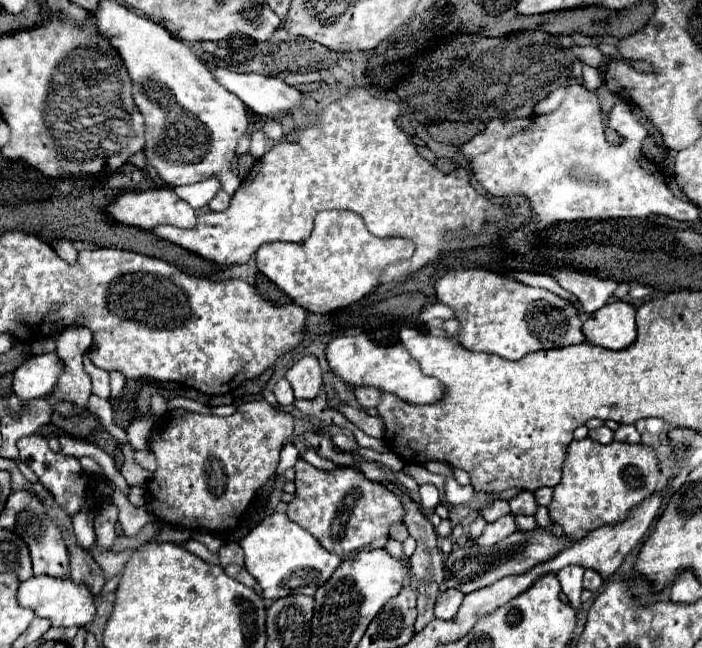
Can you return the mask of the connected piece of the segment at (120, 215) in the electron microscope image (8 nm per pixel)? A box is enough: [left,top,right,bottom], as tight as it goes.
[106,188,196,230]

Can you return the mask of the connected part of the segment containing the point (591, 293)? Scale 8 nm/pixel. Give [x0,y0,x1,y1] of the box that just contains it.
[554,268,618,314]

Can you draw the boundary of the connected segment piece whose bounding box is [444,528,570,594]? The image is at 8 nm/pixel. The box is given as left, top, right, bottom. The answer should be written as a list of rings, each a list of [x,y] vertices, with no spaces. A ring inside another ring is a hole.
[[[536,528],[530,532],[514,532],[512,536],[504,538],[502,542],[490,546],[490,548],[482,548],[482,546],[470,546],[470,548],[458,548],[452,550],[444,562],[444,582],[446,588],[456,588],[464,594],[476,592],[480,588],[486,588],[490,584],[494,584],[496,580],[504,578],[504,576],[512,576],[512,574],[522,574],[530,568],[534,568],[540,562],[550,560],[560,548],[568,546],[568,538],[556,538],[552,532]]]

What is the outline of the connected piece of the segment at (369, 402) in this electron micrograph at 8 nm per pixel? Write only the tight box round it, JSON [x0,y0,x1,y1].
[354,388,380,408]

